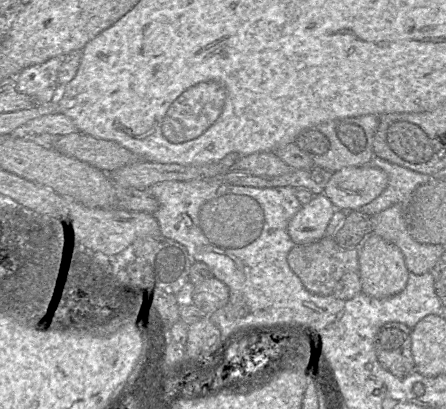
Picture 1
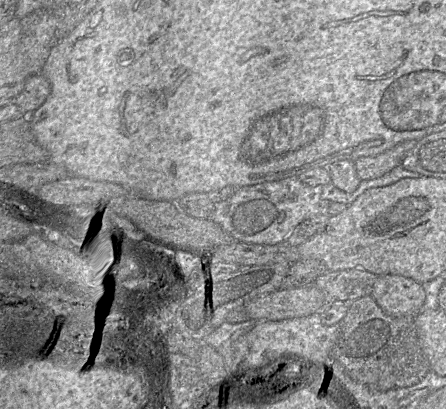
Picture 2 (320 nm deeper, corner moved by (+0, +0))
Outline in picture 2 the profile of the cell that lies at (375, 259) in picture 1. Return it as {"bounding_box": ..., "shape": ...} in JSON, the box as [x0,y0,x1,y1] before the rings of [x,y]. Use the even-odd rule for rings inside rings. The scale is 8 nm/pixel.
{"bounding_box":[371,274,426,316],"shape":[[[394,274],[378,276],[371,296],[385,313],[392,316],[416,315],[426,298],[422,284]]]}

